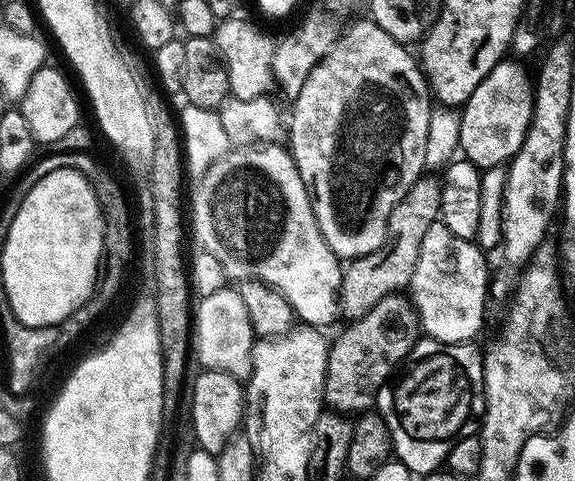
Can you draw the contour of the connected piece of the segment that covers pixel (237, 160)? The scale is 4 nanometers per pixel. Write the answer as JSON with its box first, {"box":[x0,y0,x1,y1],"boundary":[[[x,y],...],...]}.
{"box":[191,144,343,329],"boundary":[[[268,144],[260,147],[248,147],[232,150],[225,156],[220,158],[210,167],[210,169],[200,176],[191,201],[193,209],[193,219],[191,215],[191,233],[197,237],[200,244],[198,246],[209,253],[213,257],[218,258],[220,265],[226,273],[226,276],[234,281],[242,279],[259,279],[267,284],[271,284],[277,291],[283,293],[283,297],[287,297],[289,304],[293,306],[293,314],[302,324],[318,329],[326,329],[332,325],[336,319],[339,319],[339,296],[341,294],[341,273],[343,270],[342,260],[329,248],[327,241],[323,237],[323,233],[319,229],[319,225],[315,221],[315,213],[313,204],[309,199],[309,191],[303,185],[302,178],[299,177],[298,167],[294,163],[293,156],[288,150],[278,144]]]}

